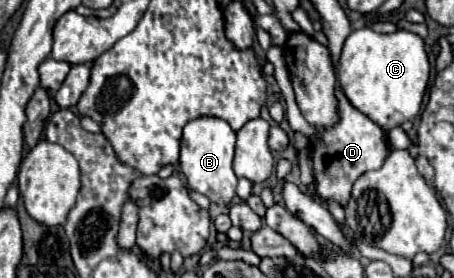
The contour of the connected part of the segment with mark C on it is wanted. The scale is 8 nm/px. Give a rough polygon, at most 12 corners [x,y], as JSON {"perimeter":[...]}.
{"perimeter":[[356,29],[336,77],[380,127],[422,111],[426,43]]}

